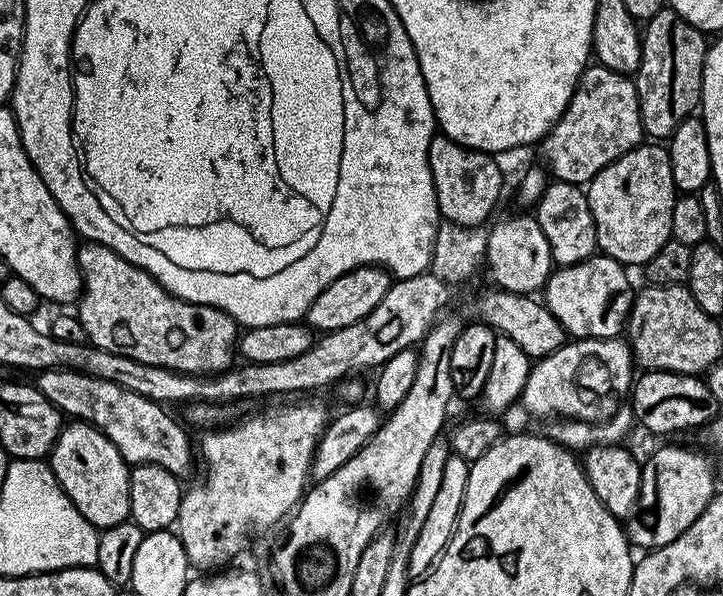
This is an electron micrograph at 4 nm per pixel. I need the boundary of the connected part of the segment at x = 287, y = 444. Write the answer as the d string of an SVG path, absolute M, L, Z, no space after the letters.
M312 398L297 400L300 400L297 404L272 408L269 412L256 412L237 424L229 423L201 435L204 437L200 444L198 440L198 456L199 459L200 456L204 459L208 473L197 484L192 484L189 488L187 485L180 497L180 509L174 525L174 531L180 537L186 558L193 569L201 568L201 573L208 574L231 565L231 560L247 546L248 539L255 532L264 532L267 528L274 527L299 505L309 487L314 450L328 424L330 412L322 405L315 404Z

